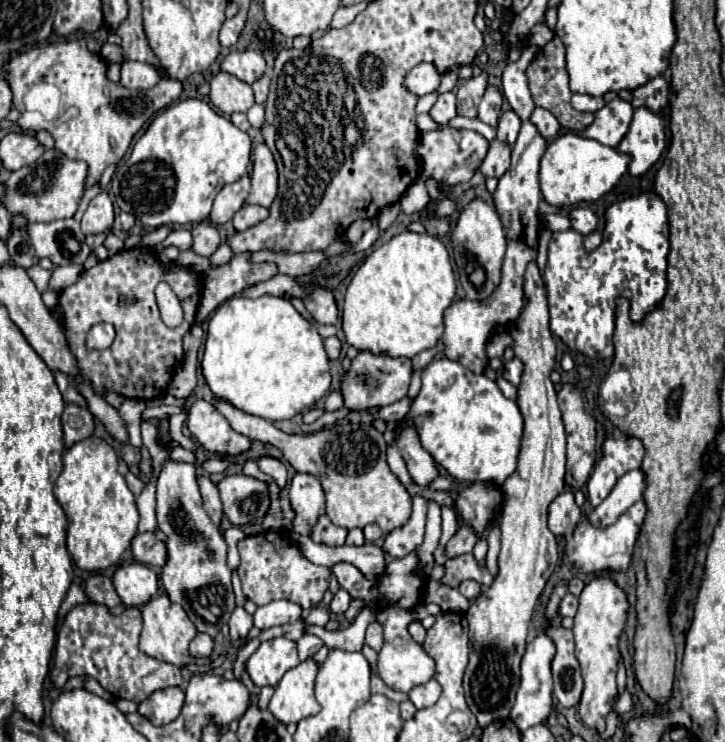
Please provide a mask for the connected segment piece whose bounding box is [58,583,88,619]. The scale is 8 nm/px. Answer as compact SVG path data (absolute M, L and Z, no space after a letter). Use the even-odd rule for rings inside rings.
M72 583L72 587L68 589L68 595L66 595L66 599L62 601L62 605L60 605L60 611L58 611L58 617L62 619L72 607L76 607L76 605L82 605L82 603L88 603L88 597L86 597L86 593L82 591L82 587L80 585L76 585L76 583Z

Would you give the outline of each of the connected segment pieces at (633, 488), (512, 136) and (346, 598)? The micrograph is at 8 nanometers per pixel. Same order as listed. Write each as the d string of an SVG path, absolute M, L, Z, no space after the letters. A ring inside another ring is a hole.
M640 469L628 471L624 477L618 479L612 493L588 515L588 521L596 527L608 527L612 525L630 505L634 505L638 499L642 499L646 487L644 473Z
M512 109L504 111L500 117L500 125L498 125L498 139L514 145L518 131L520 131L520 117Z
M340 589L338 593L334 593L334 599L330 603L330 611L336 613L336 615L342 615L342 613L346 613L350 601L352 601L352 597L344 589Z

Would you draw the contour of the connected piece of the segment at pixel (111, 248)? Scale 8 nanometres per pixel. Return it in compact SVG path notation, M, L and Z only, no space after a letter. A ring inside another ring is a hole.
M108 233L108 235L106 235L106 239L104 239L104 247L108 249L108 253L110 253L110 255L114 255L114 253L118 253L118 251L122 251L122 249L124 249L124 241L122 241L118 235Z

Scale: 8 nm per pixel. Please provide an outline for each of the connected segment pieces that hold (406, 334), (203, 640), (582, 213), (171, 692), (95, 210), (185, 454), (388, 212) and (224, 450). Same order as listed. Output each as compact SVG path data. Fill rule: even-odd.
M398 233L384 245L376 247L360 265L344 299L344 333L348 345L356 349L370 349L374 355L414 357L424 349L434 347L444 333L444 311L456 295L456 277L452 273L450 255L438 237L426 233Z
M198 633L190 643L190 655L192 657L210 657L214 649L214 639L206 637L206 633Z
M576 207L568 213L568 219L572 223L572 229L582 233L582 235L588 235L590 231L594 231L598 227L598 217L588 209L588 207Z
M166 687L154 691L140 703L138 713L142 713L154 725L166 725L180 715L184 705L184 689L182 687Z
M102 191L100 195L96 195L84 217L82 217L82 231L86 235L98 235L98 233L106 233L114 223L114 209L112 209L112 201L108 197L106 191Z
M184 447L172 449L172 451L170 451L170 459L174 459L174 461L184 461L184 463L196 463L196 455L190 453L190 451L186 451Z
M394 203L394 205L386 207L386 209L378 215L378 229L380 229L380 233L384 233L384 231L392 225L392 221L398 217L398 213L400 213L400 205Z
M204 399L194 401L186 425L192 437L210 453L222 457L234 457L250 447L250 439L236 433L228 425L226 417L210 401Z

